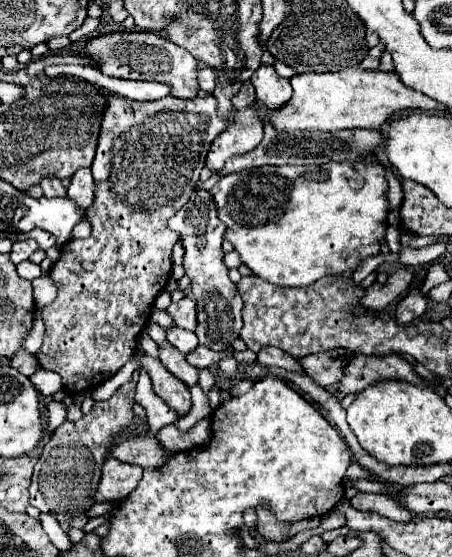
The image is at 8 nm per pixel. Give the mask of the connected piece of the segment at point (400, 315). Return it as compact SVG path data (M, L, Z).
M421 287L411 289L395 309L395 319L397 323L409 323L411 319L419 317L427 309L427 297L421 293Z

